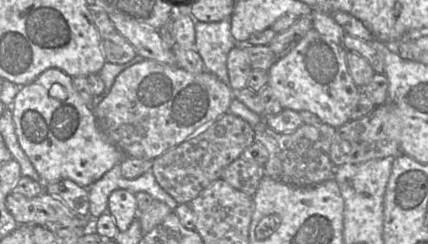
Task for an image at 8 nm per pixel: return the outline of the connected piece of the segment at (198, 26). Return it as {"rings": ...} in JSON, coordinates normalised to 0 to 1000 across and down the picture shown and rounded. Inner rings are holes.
{"rings":[[[537,74],[509,90],[456,90],[456,205],[472,234],[486,295],[535,344],[530,234],[554,184],[540,135]]]}

